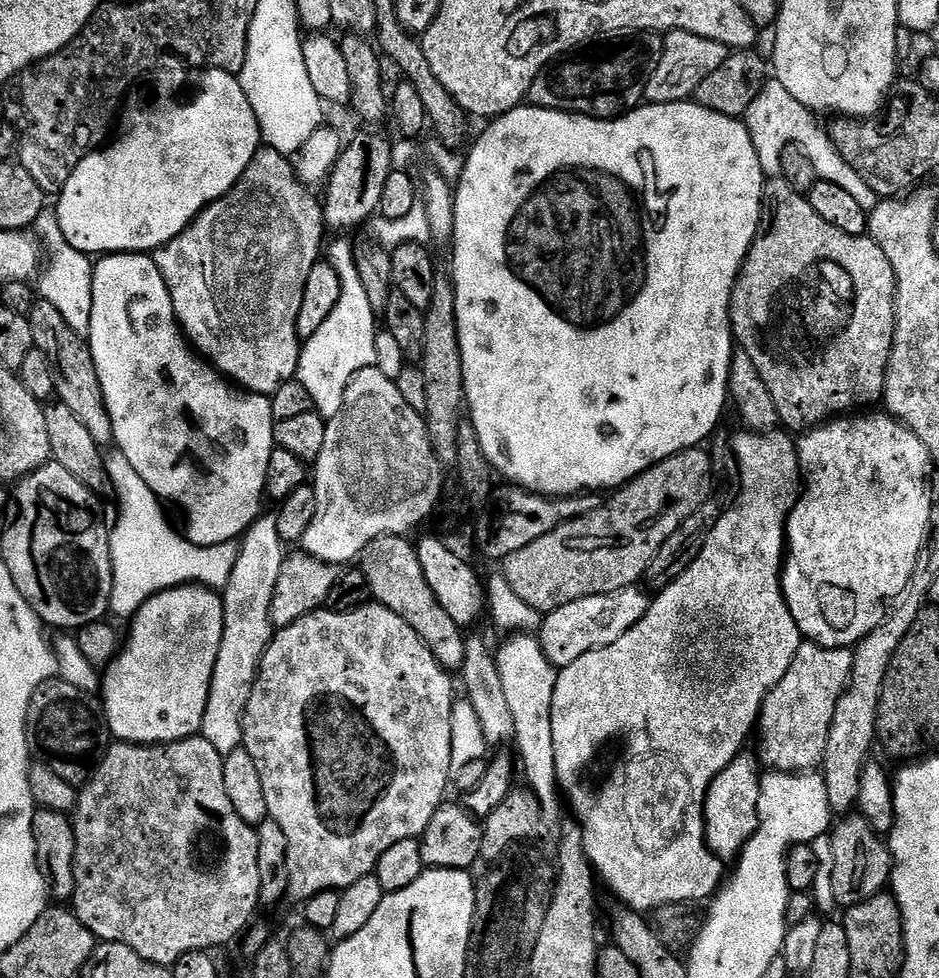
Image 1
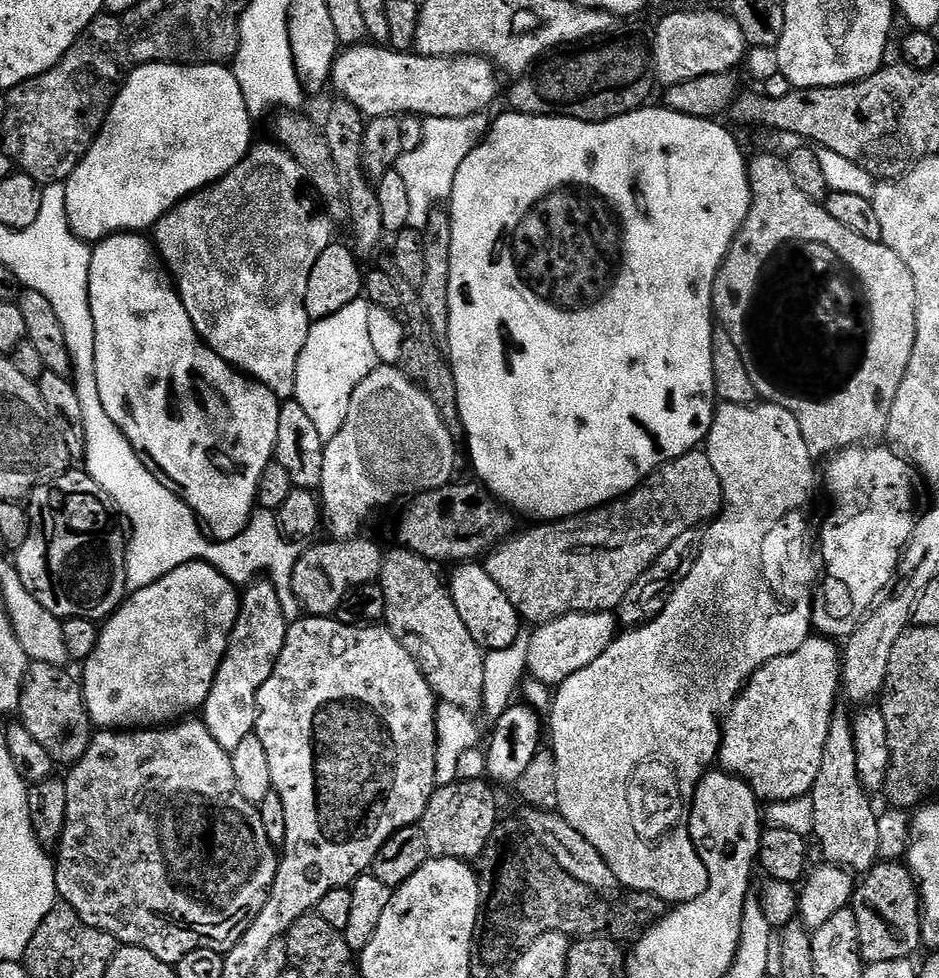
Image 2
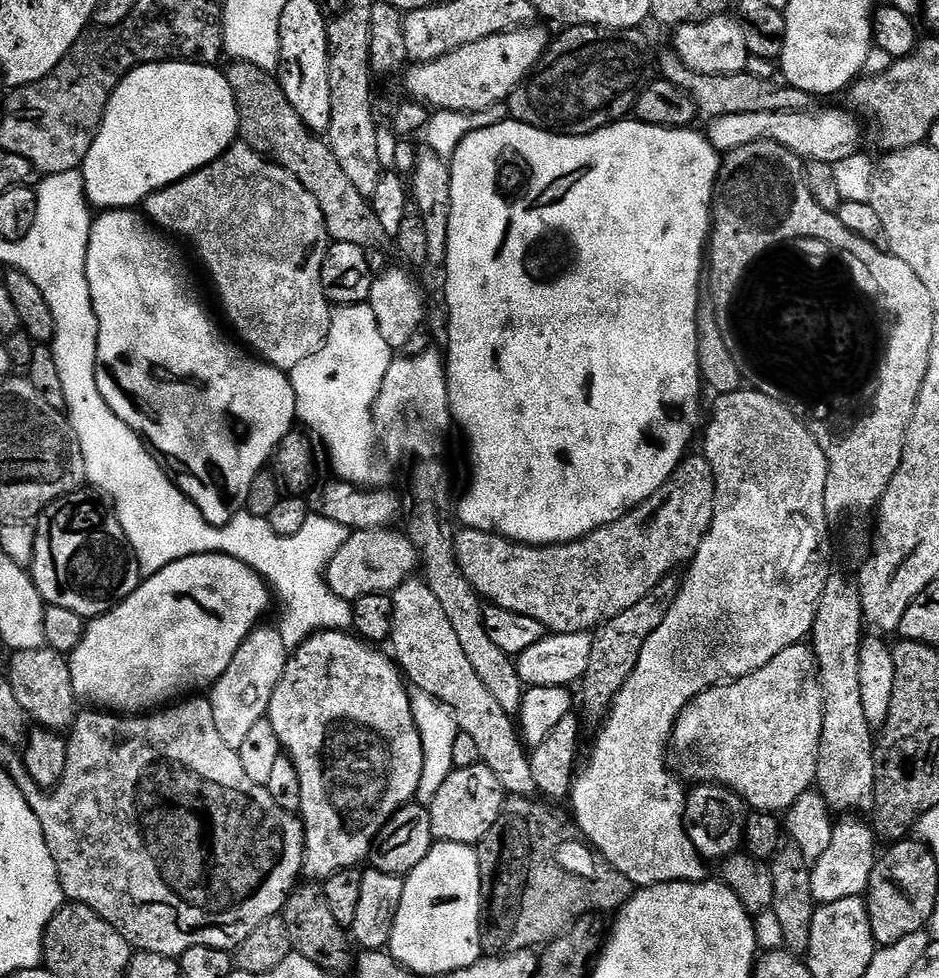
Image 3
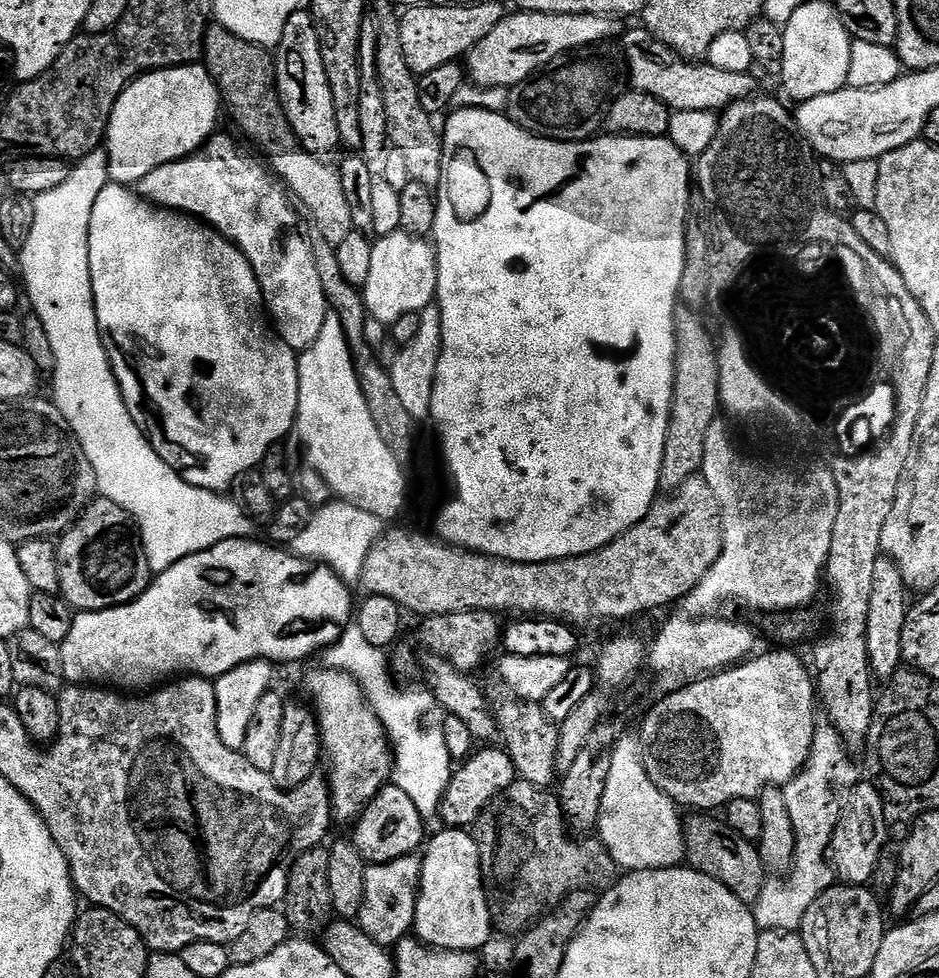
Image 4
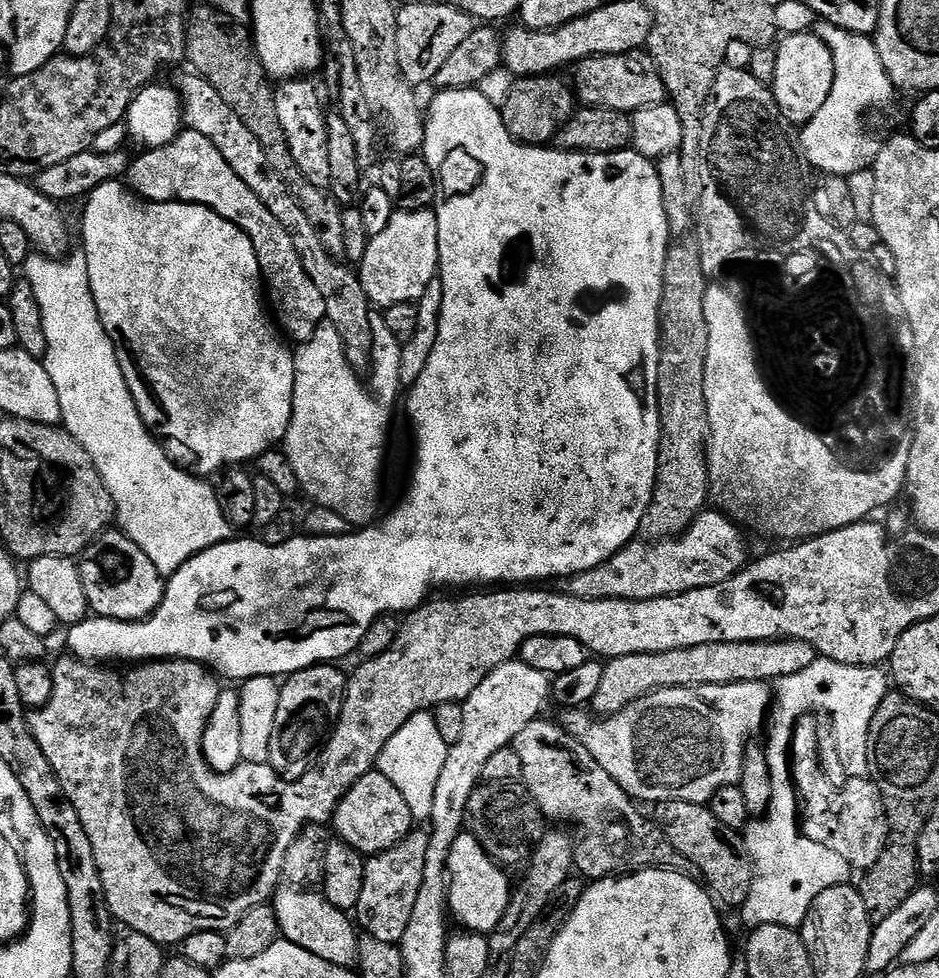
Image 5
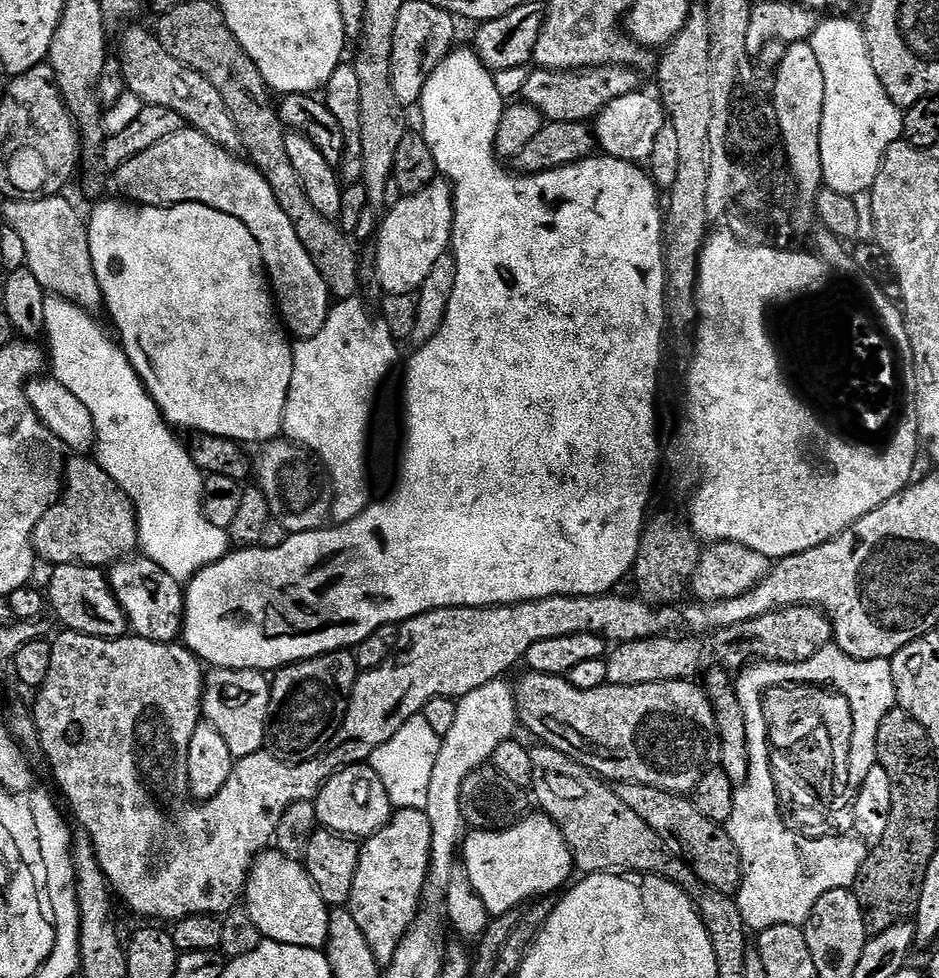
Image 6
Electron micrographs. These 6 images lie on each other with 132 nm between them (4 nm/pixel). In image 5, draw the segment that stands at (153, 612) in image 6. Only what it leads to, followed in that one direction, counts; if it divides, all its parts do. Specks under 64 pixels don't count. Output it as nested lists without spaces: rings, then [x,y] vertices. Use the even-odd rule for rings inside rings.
[[[115,531],[101,532],[79,557],[82,590],[86,592],[89,609],[97,616],[111,620],[147,620],[162,602],[165,577],[125,532]]]

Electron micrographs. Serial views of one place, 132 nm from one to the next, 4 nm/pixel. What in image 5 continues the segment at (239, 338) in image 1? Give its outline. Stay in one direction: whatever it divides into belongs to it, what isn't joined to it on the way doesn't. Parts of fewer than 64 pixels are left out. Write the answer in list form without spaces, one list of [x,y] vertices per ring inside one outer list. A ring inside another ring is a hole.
[[[184,130],[169,144],[164,144],[158,148],[149,148],[141,151],[141,153],[141,156],[132,165],[130,163],[127,165],[126,183],[128,187],[137,196],[150,200],[153,204],[183,202],[204,205],[247,233],[258,256],[261,279],[267,289],[268,286],[271,289],[268,289],[268,300],[273,311],[276,310],[279,314],[276,320],[283,333],[289,339],[294,338],[295,343],[298,344],[304,343],[312,337],[326,318],[325,300],[321,296],[321,291],[318,290],[314,282],[310,281],[310,276],[306,273],[305,267],[302,266],[302,260],[298,257],[298,250],[295,249],[290,234],[287,234],[280,222],[274,220],[270,210],[263,206],[258,196],[232,170],[224,166],[213,143],[205,135]]]

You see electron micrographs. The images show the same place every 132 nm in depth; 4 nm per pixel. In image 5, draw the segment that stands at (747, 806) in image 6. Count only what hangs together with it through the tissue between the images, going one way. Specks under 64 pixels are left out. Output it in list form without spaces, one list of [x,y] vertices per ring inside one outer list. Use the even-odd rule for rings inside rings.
[[[817,658],[813,664],[806,666],[806,670],[798,670],[798,674],[790,674],[775,681],[774,700],[784,718],[789,717],[793,711],[809,709],[810,706],[824,706],[831,709],[838,733],[838,754],[842,758],[844,768],[846,770],[852,768],[849,777],[867,777],[870,772],[868,727],[882,698],[886,698],[889,691],[890,680],[883,667],[863,668]],[[783,732],[771,734],[767,739],[764,761],[770,768],[772,797],[767,812],[753,819],[742,832],[744,851],[752,863],[752,885],[746,902],[739,905],[738,912],[749,929],[767,924],[799,929],[814,898],[818,898],[822,890],[830,890],[830,886],[849,883],[854,869],[824,844],[817,847],[807,837],[796,836],[798,809],[792,804],[792,788],[788,788],[786,779],[789,757],[782,754]]]

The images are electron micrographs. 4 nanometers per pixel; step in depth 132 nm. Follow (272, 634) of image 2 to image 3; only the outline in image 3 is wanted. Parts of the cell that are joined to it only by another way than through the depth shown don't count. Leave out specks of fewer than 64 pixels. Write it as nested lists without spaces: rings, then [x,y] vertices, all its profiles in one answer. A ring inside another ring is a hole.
[[[257,626],[244,639],[242,646],[238,646],[238,654],[234,654],[234,662],[230,662],[226,674],[222,674],[222,678],[218,678],[218,682],[210,689],[214,726],[218,726],[218,734],[226,741],[226,746],[237,750],[242,746],[250,729],[259,720],[267,717],[274,686],[278,686],[290,655],[286,642],[282,642],[279,627],[264,627]]]

